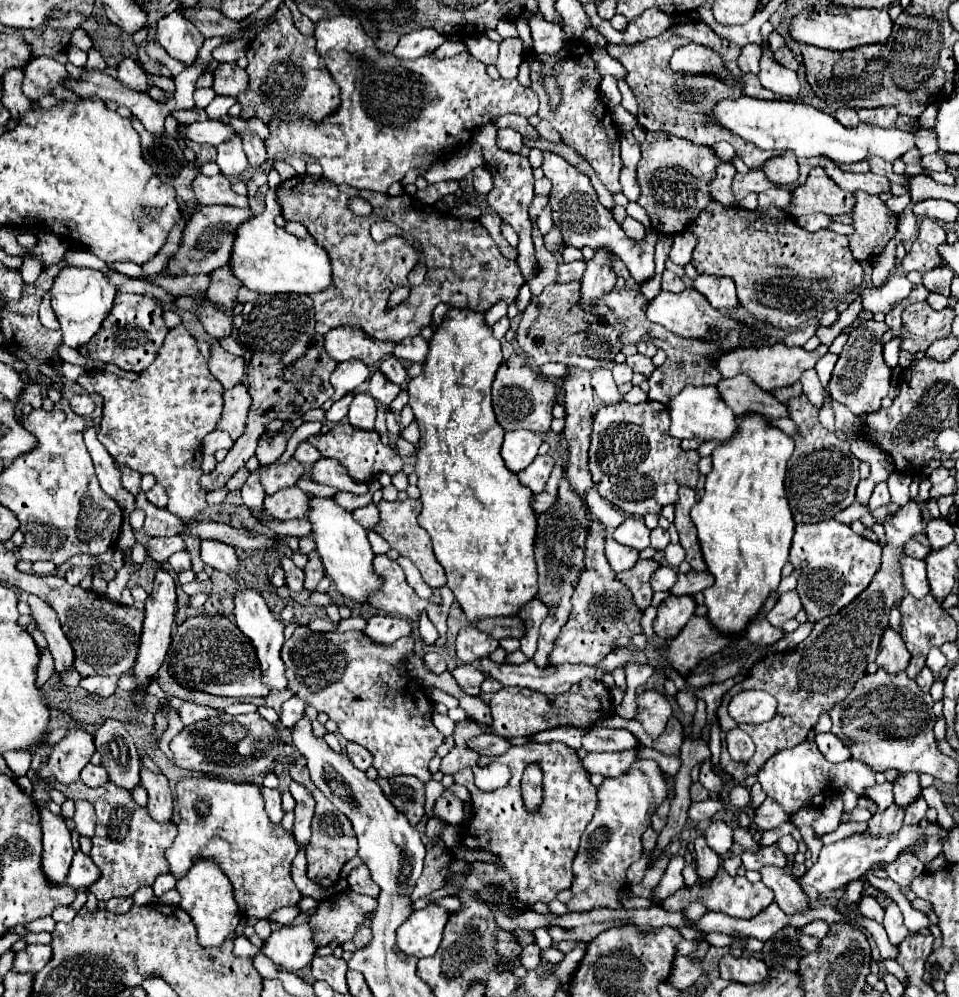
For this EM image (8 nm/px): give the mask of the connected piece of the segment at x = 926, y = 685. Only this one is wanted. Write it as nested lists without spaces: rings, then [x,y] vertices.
[[[922,668],[920,670],[920,674],[916,676],[916,684],[920,686],[920,690],[924,690],[924,692],[928,692],[930,690],[930,686],[934,684],[934,676],[932,676],[932,672],[930,672],[930,668]]]

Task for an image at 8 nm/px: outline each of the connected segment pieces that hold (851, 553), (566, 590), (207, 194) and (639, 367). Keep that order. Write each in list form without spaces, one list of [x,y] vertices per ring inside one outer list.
[[[834,518],[818,524],[796,524],[790,562],[794,568],[802,570],[796,592],[808,618],[816,622],[818,618],[836,614],[848,606],[872,582],[880,568],[880,556],[882,548],[876,542],[854,534],[848,524],[842,524]]]
[[[568,450],[560,456],[562,466],[562,480],[558,484],[558,498],[556,502],[544,512],[538,514],[538,528],[536,528],[536,540],[534,540],[534,554],[536,554],[536,566],[538,566],[538,594],[536,598],[548,606],[548,616],[544,618],[540,626],[540,638],[538,638],[538,650],[532,656],[532,662],[540,668],[548,666],[548,654],[552,652],[554,640],[560,634],[562,626],[566,624],[572,604],[572,592],[580,580],[580,574],[584,570],[584,548],[590,532],[590,520],[586,514],[586,508],[576,494],[576,490],[566,480],[566,466],[568,466]]]
[[[198,174],[192,180],[192,190],[196,194],[196,200],[206,206],[206,204],[224,204],[224,206],[236,206],[236,208],[248,208],[248,198],[238,196],[230,188],[230,180],[224,174],[218,176],[202,176]]]
[[[640,354],[628,356],[628,358],[626,358],[626,364],[628,364],[628,366],[630,366],[634,372],[644,374],[646,378],[650,378],[650,376],[652,376],[652,372],[656,370],[656,366],[652,364],[652,360],[650,360],[650,358],[642,358]]]

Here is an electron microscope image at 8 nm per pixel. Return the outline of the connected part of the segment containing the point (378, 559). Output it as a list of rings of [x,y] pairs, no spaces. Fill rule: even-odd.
[[[374,556],[374,574],[382,578],[382,586],[368,598],[368,604],[384,614],[394,614],[408,620],[418,620],[430,600],[418,598],[408,586],[402,568],[388,556]]]

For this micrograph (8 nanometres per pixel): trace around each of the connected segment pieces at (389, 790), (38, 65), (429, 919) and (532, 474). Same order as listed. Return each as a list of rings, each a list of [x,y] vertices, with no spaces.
[[[412,776],[400,778],[378,778],[376,780],[384,792],[384,796],[416,826],[424,818],[424,784]]]
[[[48,56],[34,58],[32,64],[24,68],[24,82],[22,82],[22,92],[30,100],[38,100],[40,96],[46,96],[50,88],[60,86],[64,78],[68,76],[64,64],[58,60],[52,60]]]
[[[438,904],[416,910],[412,918],[408,918],[408,922],[404,922],[404,926],[398,930],[398,948],[416,958],[436,954],[448,918],[450,912]]]
[[[550,454],[536,456],[536,460],[518,474],[518,480],[522,486],[530,488],[536,494],[538,490],[544,490],[544,482],[548,480],[552,468],[554,468],[554,458]]]

